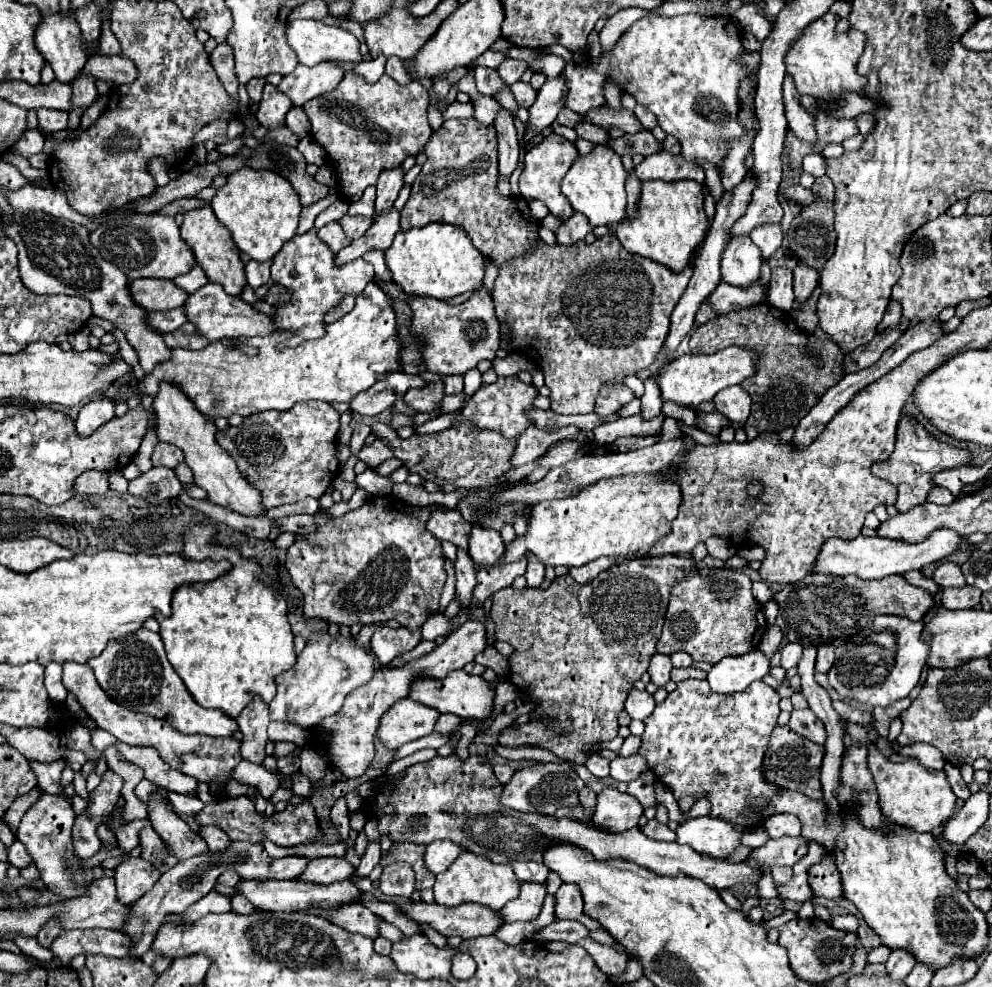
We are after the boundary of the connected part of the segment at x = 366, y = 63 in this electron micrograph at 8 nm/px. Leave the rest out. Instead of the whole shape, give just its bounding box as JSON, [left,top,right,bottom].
[336,56,386,82]

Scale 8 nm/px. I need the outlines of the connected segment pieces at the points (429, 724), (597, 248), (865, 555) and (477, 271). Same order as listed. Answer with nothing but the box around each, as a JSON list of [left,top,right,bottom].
[[378,700,440,750],[492,234,690,414],[812,530,960,580],[384,222,484,300]]

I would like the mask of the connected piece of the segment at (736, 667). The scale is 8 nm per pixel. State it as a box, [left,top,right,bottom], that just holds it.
[708,650,770,694]

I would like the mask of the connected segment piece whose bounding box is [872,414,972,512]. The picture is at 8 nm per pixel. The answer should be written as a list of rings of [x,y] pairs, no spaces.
[[[904,414],[898,430],[896,430],[896,446],[894,452],[890,454],[888,460],[884,462],[874,462],[872,464],[872,474],[888,480],[890,484],[894,484],[898,488],[898,500],[896,500],[896,510],[898,512],[908,512],[914,506],[920,506],[926,502],[928,492],[936,486],[934,484],[934,474],[942,472],[942,470],[952,470],[958,466],[964,466],[972,460],[972,452],[968,450],[960,450],[954,446],[948,446],[944,442],[940,442],[938,438],[934,438],[916,418]]]

